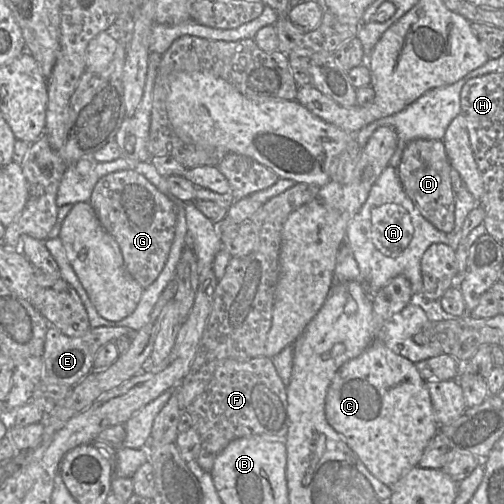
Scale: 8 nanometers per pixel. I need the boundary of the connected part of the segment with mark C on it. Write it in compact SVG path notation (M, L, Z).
M378 337L373 340L370 346L361 355L349 360L338 369L327 390L325 416L328 424L345 440L349 448L358 456L369 472L379 481L391 488L405 473L418 466L426 447L439 431L439 425L435 419L426 381L420 376L416 365L407 358L402 357L387 348Z

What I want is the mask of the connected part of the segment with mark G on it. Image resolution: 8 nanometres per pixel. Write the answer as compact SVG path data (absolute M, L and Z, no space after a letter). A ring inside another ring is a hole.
M127 169L100 178L88 203L105 231L118 243L128 273L144 289L150 286L163 270L175 237L174 202L145 176Z

